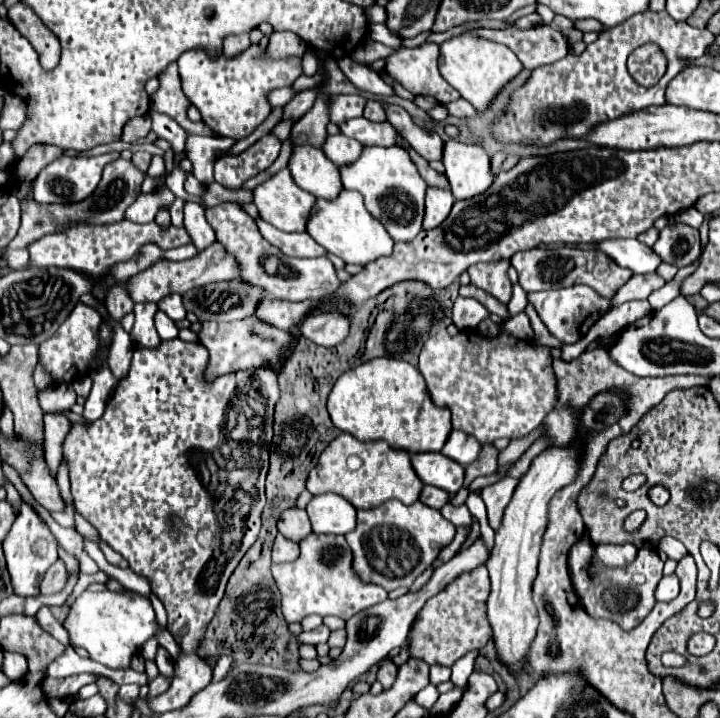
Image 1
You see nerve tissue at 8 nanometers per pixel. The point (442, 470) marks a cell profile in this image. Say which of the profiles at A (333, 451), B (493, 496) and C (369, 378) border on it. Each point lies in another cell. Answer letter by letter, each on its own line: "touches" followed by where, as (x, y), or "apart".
A: touches (414, 470)
B: apart
C: touches (425, 451)

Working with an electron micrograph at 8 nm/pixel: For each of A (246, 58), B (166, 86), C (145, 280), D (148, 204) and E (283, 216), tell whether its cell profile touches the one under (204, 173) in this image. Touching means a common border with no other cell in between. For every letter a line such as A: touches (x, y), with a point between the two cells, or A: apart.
A: touches (226, 136)
B: touches (201, 135)
C: apart
D: apart
E: apart

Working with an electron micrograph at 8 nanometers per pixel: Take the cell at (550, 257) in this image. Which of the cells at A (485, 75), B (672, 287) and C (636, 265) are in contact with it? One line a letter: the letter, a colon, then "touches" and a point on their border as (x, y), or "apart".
A: apart
B: apart
C: touches (614, 261)

